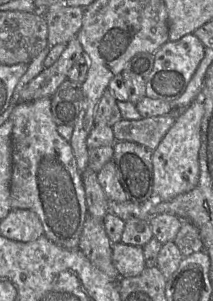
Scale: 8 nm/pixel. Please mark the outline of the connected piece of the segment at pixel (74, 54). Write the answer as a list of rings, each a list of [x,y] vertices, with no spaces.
[[[74,37],[65,46],[59,59],[33,78],[20,92],[19,102],[51,98],[58,87],[68,80],[67,74],[75,62],[84,55],[81,43]]]

